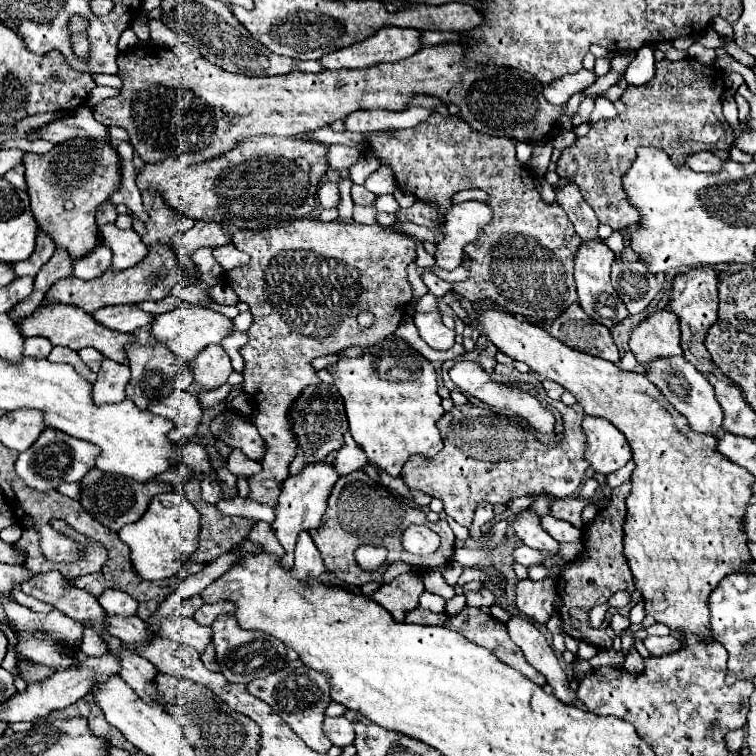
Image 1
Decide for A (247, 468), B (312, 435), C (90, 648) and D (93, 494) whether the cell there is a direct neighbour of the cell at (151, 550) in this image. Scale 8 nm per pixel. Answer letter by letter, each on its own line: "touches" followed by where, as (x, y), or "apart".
A: apart
B: apart
C: apart
D: touches (146, 510)

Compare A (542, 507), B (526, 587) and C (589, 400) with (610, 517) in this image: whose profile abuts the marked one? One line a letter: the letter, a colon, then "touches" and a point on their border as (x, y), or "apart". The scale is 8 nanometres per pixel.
A: apart
B: touches (555, 587)
C: touches (623, 544)

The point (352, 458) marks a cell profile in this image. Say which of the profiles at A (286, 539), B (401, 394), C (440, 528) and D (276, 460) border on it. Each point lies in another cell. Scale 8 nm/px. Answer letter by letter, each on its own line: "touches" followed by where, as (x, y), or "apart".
A: touches (336, 469)
B: touches (359, 448)
C: touches (350, 472)
D: apart

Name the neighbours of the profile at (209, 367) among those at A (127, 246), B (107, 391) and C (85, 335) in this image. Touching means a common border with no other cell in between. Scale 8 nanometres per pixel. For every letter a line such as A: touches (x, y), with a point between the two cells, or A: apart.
A: apart
B: apart
C: apart

